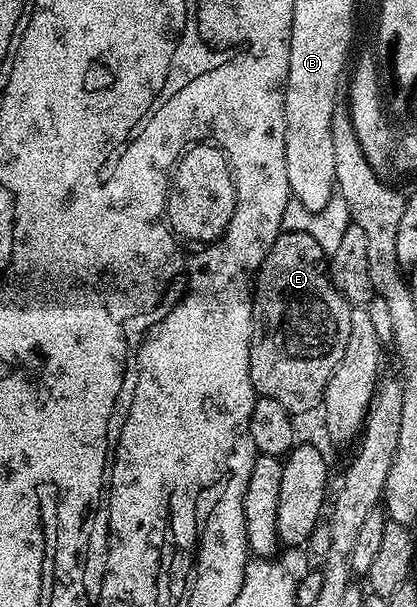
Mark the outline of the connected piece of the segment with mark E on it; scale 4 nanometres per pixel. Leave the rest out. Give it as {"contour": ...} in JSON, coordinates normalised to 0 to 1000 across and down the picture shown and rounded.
{"contour":[[[722,381],[671,382],[607,465],[597,618],[614,649],[664,657],[703,684],[758,679],[818,585],[827,585],[842,511],[794,468],[775,410]]]}

